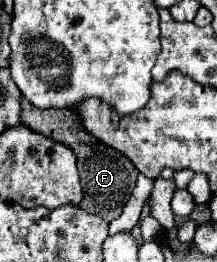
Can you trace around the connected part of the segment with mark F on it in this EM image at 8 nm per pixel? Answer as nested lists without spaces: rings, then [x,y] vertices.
[[[24,97],[20,101],[22,101],[20,115],[22,115],[24,125],[28,125],[36,133],[42,133],[46,137],[52,137],[52,139],[68,145],[76,153],[78,171],[80,171],[80,179],[82,179],[82,191],[84,191],[84,199],[80,201],[80,207],[84,207],[90,213],[92,213],[92,209],[96,209],[94,213],[98,213],[106,221],[112,221],[114,217],[118,217],[136,183],[138,169],[132,165],[132,161],[126,159],[122,153],[114,151],[112,147],[100,143],[90,133],[86,133],[68,109],[38,109]]]

